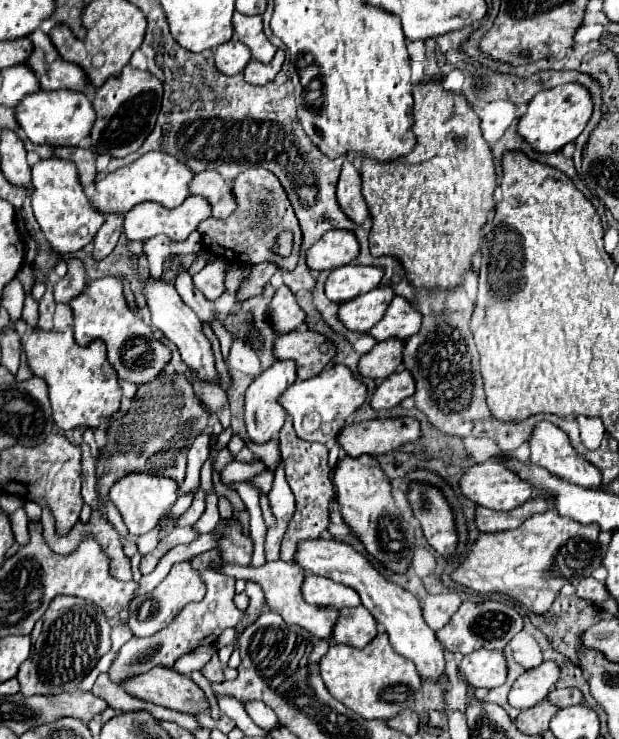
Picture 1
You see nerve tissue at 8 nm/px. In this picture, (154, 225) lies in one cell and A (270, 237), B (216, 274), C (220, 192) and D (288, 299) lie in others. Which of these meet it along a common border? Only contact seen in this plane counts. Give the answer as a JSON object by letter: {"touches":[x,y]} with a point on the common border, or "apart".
{"A":{"touches":[202,221]},"B":"apart","C":{"touches":[207,199]},"D":"apart"}

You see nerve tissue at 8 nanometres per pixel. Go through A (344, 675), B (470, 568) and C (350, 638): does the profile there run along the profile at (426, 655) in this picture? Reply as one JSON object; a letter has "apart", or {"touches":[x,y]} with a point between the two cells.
{"A":{"touches":[403,656]},"B":"apart","C":{"touches":[367,609]}}

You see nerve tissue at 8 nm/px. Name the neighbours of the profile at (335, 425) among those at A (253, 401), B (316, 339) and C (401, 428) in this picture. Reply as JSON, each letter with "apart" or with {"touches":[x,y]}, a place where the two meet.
{"A":{"touches":[281,395]},"B":{"touches":[315,376]},"C":{"touches":[340,431]}}

